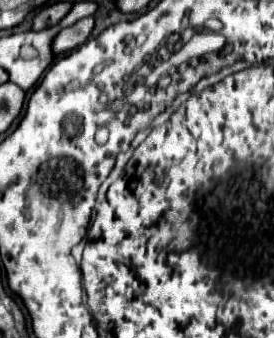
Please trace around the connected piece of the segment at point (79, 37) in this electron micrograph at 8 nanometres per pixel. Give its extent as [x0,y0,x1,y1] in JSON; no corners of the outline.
[51,18,93,54]

